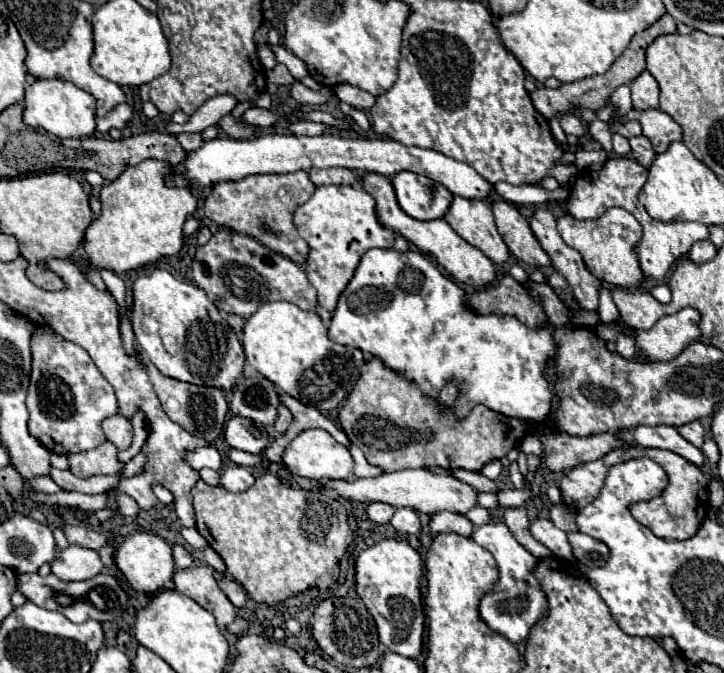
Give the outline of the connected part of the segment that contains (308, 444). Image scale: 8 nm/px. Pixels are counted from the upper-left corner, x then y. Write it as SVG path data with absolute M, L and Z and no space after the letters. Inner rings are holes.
M307 429L301 431L283 451L281 455L283 463L293 475L307 477L311 481L321 481L321 479L349 479L353 473L353 457L351 453L337 443L327 431L323 429Z

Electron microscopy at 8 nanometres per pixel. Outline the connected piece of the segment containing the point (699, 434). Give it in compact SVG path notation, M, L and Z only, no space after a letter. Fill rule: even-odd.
M691 421L691 423L685 423L677 429L689 443L701 447L703 445L703 427L699 421Z

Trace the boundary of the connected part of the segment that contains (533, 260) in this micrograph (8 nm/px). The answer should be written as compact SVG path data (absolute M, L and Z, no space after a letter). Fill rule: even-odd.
M495 201L493 215L495 215L495 223L497 223L497 229L503 237L503 241L507 243L509 251L517 259L521 259L533 267L551 265L549 255L543 251L541 243L537 241L537 237L533 235L531 227L529 227L529 221L513 205L509 205L505 201Z

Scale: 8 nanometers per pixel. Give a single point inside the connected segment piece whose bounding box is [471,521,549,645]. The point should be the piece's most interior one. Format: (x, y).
(517, 602)

